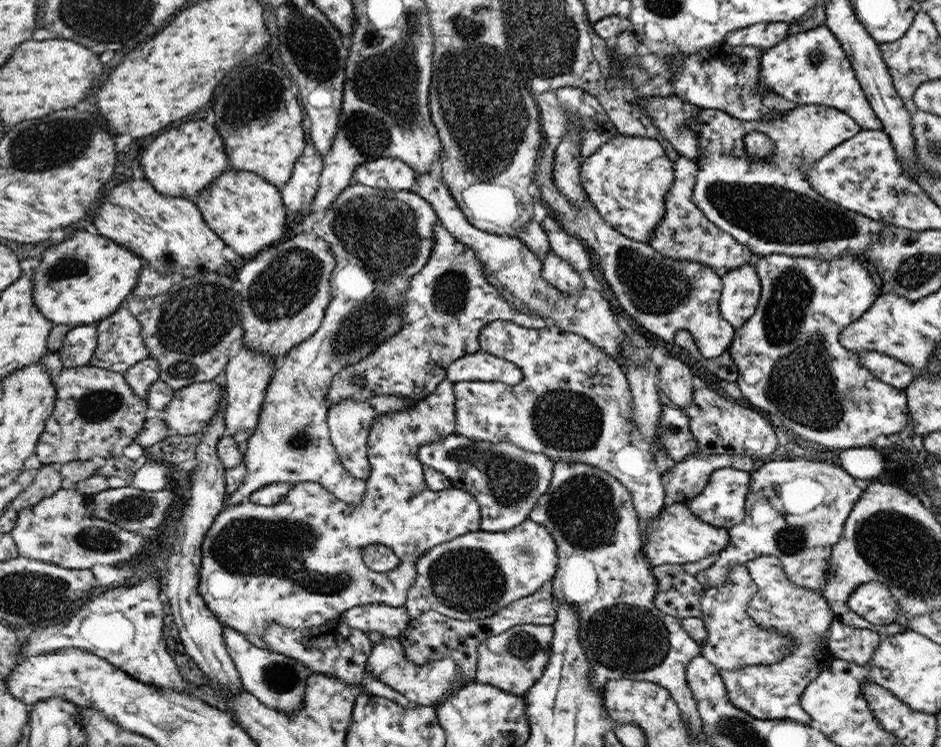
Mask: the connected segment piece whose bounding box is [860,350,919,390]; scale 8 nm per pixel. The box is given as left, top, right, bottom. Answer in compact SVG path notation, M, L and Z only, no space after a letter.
M875 350L860 351L860 356L862 364L874 376L882 379L886 384L894 385L894 388L904 390L913 382L913 378L919 375L919 372L909 364Z

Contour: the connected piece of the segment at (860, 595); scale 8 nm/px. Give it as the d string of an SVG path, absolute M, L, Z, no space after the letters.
M870 581L857 586L849 596L848 605L872 624L888 625L899 618L899 604L881 582Z

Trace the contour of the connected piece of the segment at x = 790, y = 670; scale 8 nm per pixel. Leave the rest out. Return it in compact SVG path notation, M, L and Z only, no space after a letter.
M760 556L745 564L746 569L750 570L750 577L757 584L757 595L749 603L747 612L766 630L792 638L792 649L780 664L746 670L744 682L740 669L720 670L730 704L751 712L758 720L791 720L808 725L812 722L812 716L802 706L801 695L834 660L827 642L829 628L836 613L826 602L822 592L795 586L790 577L786 577L785 566L776 556Z

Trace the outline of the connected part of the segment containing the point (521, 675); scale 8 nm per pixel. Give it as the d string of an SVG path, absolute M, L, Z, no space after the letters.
M521 624L486 640L477 651L475 680L492 684L504 692L513 693L514 696L524 696L541 678L549 664L553 636L552 625Z

